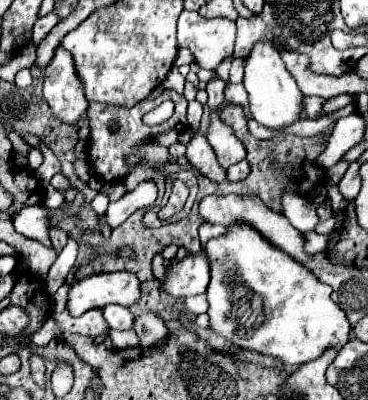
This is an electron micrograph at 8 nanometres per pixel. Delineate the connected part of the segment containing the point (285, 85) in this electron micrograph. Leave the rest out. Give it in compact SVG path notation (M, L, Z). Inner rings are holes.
M257 42L247 58L247 66L245 66L245 90L249 94L249 102L251 102L251 114L255 116L255 120L267 128L273 130L281 130L285 126L289 126L291 122L299 120L301 114L301 98L303 94L299 92L293 76L287 72L281 54L277 52L277 48L271 42Z

